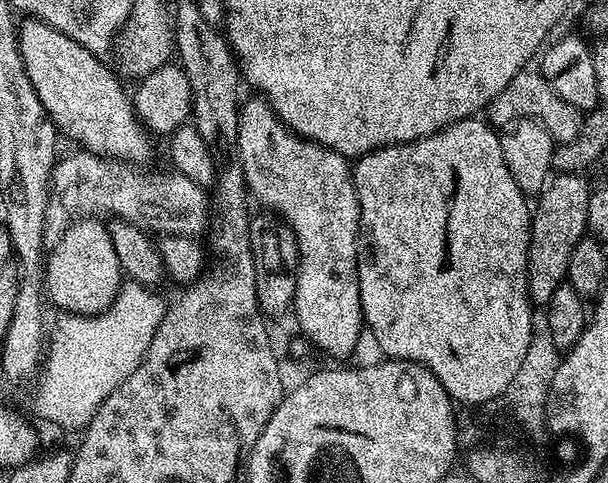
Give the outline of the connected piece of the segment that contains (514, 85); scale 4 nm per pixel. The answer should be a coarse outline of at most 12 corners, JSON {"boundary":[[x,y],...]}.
{"boundary":[[538,70],[518,72],[487,105],[499,130],[536,120],[556,144],[581,134],[584,113]]}

